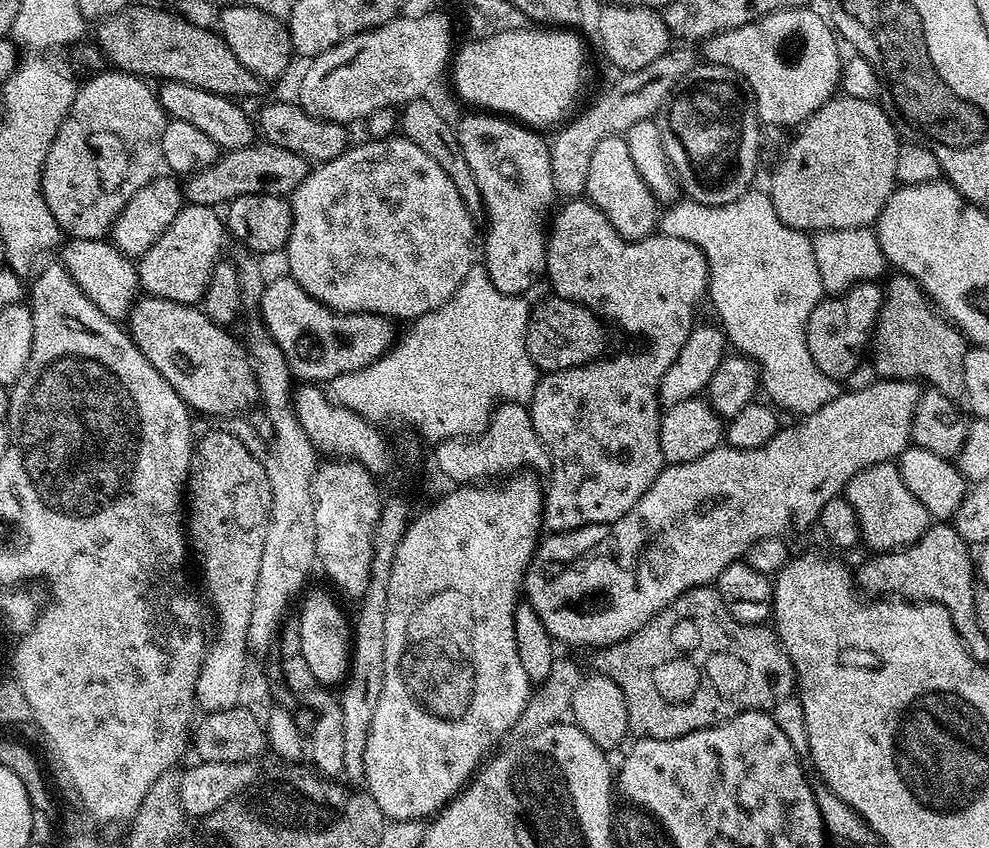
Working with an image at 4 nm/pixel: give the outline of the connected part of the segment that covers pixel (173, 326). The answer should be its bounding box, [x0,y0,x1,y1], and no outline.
[126,294,257,418]

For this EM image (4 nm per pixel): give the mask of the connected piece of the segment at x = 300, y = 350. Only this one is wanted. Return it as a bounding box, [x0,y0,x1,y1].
[258,276,396,384]

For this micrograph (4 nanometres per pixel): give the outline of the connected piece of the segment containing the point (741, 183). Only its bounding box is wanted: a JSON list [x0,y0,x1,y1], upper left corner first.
[658,62,762,208]

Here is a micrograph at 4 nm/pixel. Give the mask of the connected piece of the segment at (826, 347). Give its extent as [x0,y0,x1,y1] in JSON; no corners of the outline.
[806,282,884,381]

